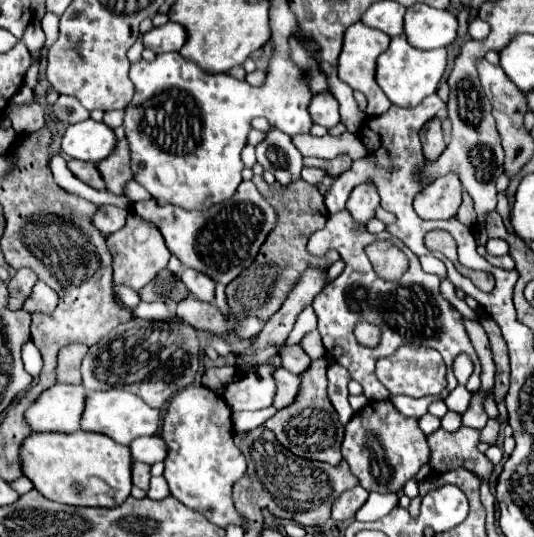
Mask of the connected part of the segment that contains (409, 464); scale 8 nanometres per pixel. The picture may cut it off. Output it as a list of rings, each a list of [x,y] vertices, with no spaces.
[[[368,402],[348,424],[342,442],[342,456],[350,464],[352,474],[368,492],[398,492],[416,472],[430,462],[430,446],[426,434],[418,428],[416,418],[406,418],[394,410],[390,402]]]

